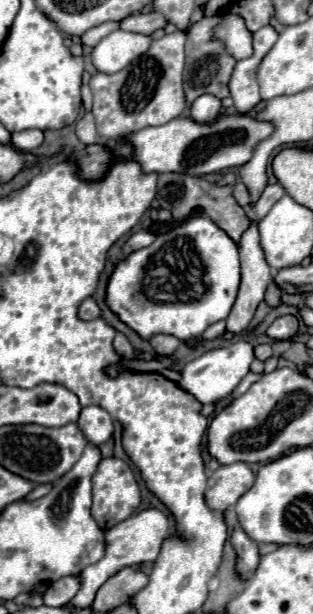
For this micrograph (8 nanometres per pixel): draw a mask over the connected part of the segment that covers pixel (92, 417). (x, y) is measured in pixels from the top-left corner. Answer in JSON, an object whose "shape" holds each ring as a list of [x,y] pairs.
{"shape":[[[88,405],[88,407],[84,407],[82,413],[80,413],[78,427],[82,429],[84,437],[86,437],[92,445],[100,445],[100,443],[104,443],[104,441],[108,441],[108,439],[112,437],[114,421],[112,421],[110,413],[104,411],[102,407]]]}

